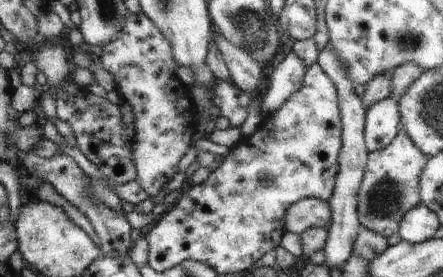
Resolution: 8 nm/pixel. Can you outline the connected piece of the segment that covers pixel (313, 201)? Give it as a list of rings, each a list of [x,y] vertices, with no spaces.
[[[303,198],[287,210],[286,230],[302,235],[317,226],[329,231],[331,228],[331,203],[320,198]]]

